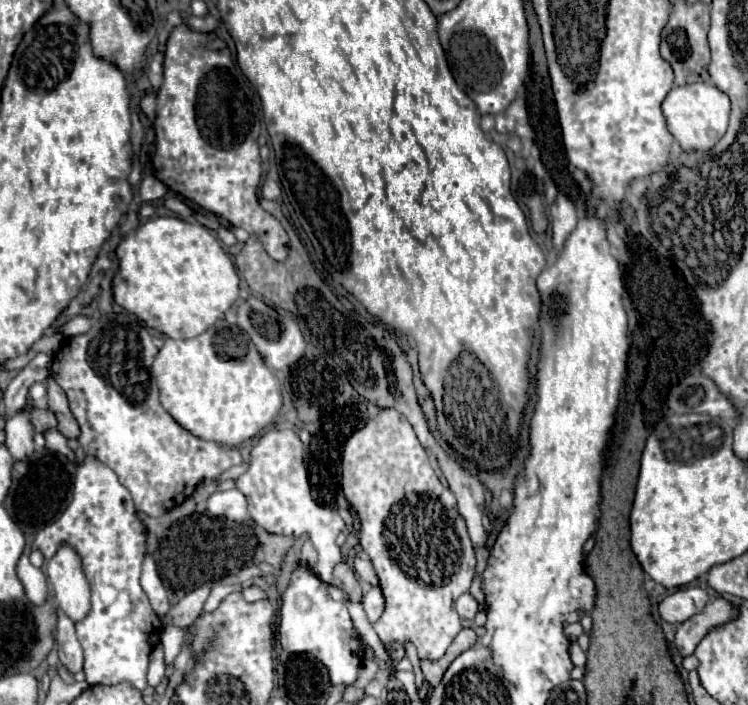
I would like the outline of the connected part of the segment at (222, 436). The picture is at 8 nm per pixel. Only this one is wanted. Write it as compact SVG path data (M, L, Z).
M223 322L223 330L213 326L203 336L197 336L191 340L167 338L163 348L155 356L151 372L157 380L159 400L163 408L193 436L211 440L223 446L237 446L257 436L265 426L273 422L273 418L277 416L283 404L281 384L277 376L263 364L247 332L239 330L233 324L225 324L225 322Z

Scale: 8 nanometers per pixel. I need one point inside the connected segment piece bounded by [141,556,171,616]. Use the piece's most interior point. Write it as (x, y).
(150, 580)

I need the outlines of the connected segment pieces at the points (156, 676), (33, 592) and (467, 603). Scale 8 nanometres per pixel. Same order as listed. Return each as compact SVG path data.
M159 644L153 654L151 654L151 664L149 664L149 684L155 688L161 684L161 680L165 678L165 672L167 672L167 664L165 664L165 654L163 654L163 646Z
M23 554L19 560L19 568L17 568L17 576L23 582L25 588L25 596L33 606L43 606L47 602L49 596L49 586L47 586L47 576L43 574L41 568L35 568L29 562L29 556Z
M469 592L461 594L461 596L457 598L457 612L459 612L461 618L473 620L473 616L477 614L477 600L475 600Z

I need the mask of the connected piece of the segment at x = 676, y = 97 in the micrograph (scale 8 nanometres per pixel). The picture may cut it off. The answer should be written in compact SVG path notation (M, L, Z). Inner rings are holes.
M689 84L671 88L667 98L663 100L663 114L667 118L669 132L675 136L675 140L681 144L685 152L709 152L727 132L729 106L729 96L713 84Z

